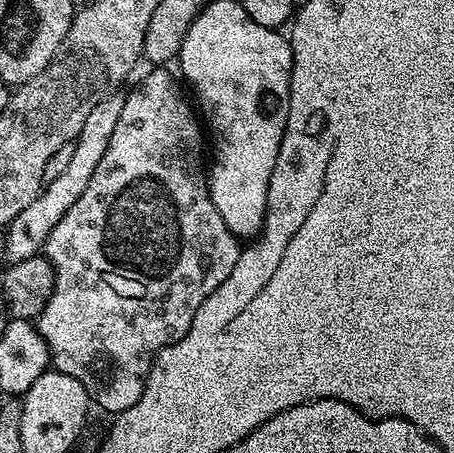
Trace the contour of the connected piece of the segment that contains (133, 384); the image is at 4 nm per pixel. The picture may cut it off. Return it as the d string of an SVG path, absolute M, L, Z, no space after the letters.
M152 68L149 74L140 82L137 90L127 91L122 104L122 117L114 128L114 136L110 136L110 148L106 148L106 156L94 168L94 176L90 176L90 184L86 184L86 192L74 200L74 208L54 224L54 232L50 232L48 242L44 245L43 253L56 270L56 283L50 300L44 305L44 311L38 319L40 335L46 340L50 362L55 369L62 371L66 376L74 376L82 388L86 388L89 399L96 402L104 410L109 410L109 415L121 414L126 408L138 404L138 400L144 391L144 381L148 379L148 373L156 354L164 346L176 342L190 328L194 320L194 312L230 276L234 264L238 264L242 249L241 239L232 234L226 226L226 220L222 220L220 214L212 214L208 210L208 203L212 201L211 196L200 198L200 194L208 189L206 181L206 138L200 135L200 126L196 123L196 114L188 107L184 94L180 91L181 83L167 74L167 69Z

